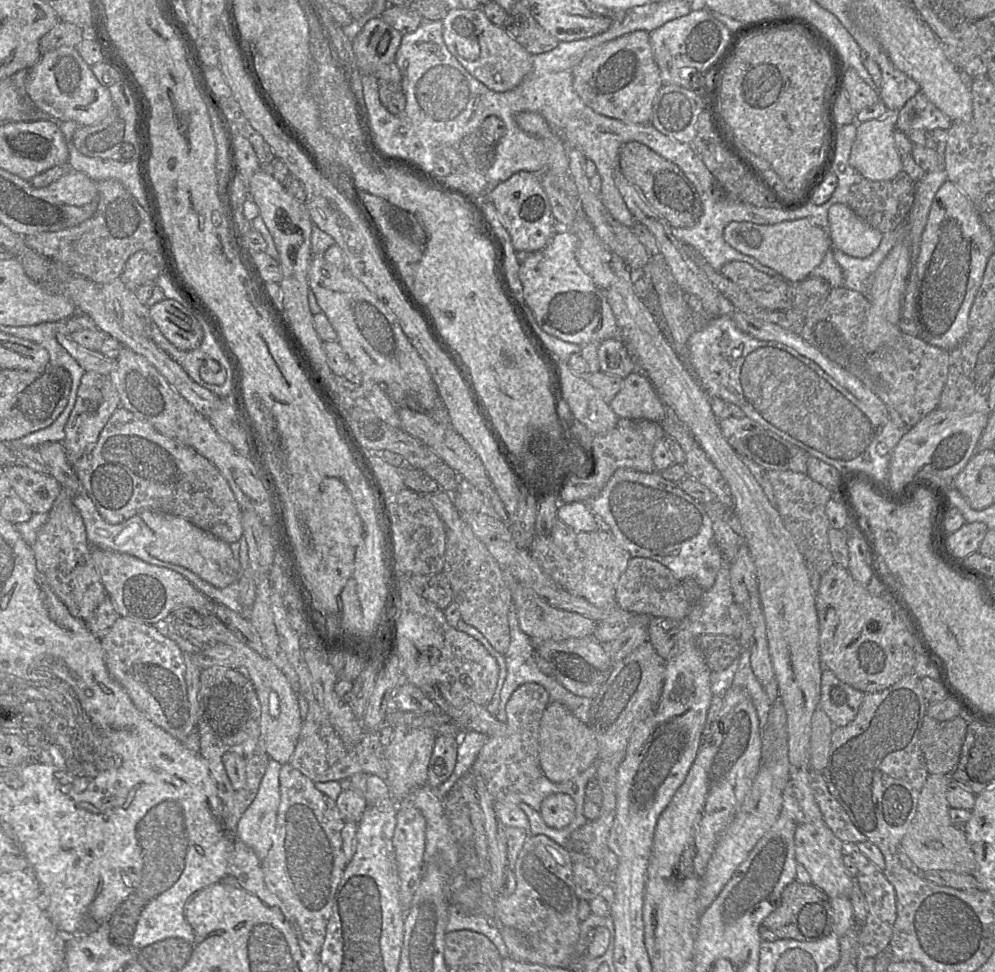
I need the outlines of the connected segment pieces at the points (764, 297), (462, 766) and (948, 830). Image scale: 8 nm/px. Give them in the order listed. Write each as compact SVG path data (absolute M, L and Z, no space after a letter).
M742 261L725 264L720 273L768 310L792 309L791 283L780 275L770 276Z
M468 730L461 732L456 739L458 739L458 749L455 769L449 779L436 789L436 794L441 799L444 799L456 782L470 771L479 751L489 737L485 734Z
M929 774L918 797L916 813L900 841L900 847L912 860L918 872L946 870L959 874L973 874L976 868L974 852L966 839L965 830L958 829L950 820L950 806L946 797L950 776Z

